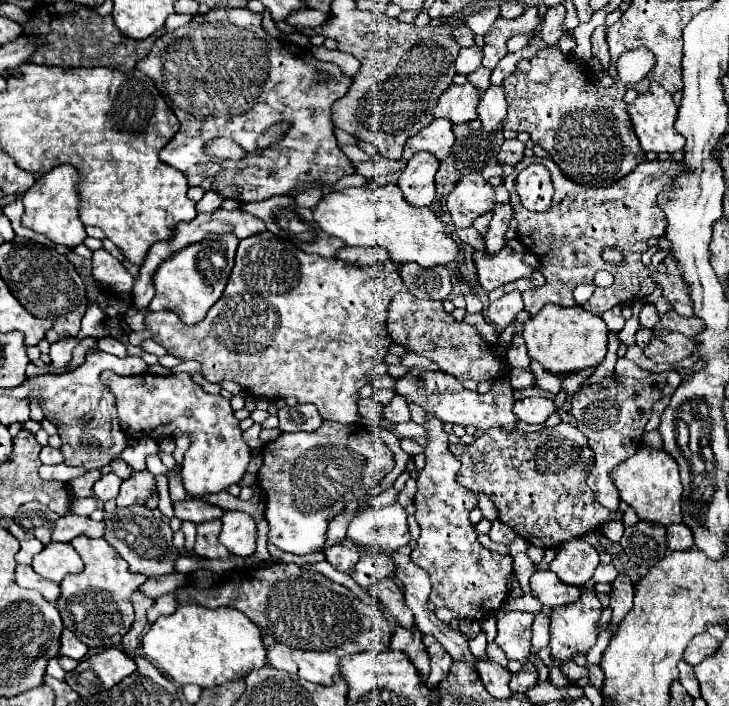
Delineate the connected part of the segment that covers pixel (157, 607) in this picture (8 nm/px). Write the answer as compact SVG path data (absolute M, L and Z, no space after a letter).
M173 593L165 594L157 598L154 605L147 611L147 619L153 624L160 616L174 613L176 606L175 595Z

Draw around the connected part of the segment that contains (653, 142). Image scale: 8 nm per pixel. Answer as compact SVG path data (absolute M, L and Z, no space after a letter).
M651 83L649 91L639 95L631 105L629 105L629 115L631 123L635 129L635 135L643 147L643 151L655 151L655 153L675 153L685 147L685 137L675 131L675 121L677 121L677 111L679 107L673 103L673 95L665 91L659 83Z

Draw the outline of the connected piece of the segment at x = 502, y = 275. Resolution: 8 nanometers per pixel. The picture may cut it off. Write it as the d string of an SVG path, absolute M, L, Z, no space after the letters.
M505 245L497 255L485 255L483 251L473 251L473 263L477 269L477 277L481 287L489 293L509 281L517 281L521 277L529 277L533 269L525 265L523 253Z

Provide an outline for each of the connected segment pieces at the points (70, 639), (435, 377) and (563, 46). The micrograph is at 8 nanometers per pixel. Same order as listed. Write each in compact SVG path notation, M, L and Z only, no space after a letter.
M65 629L63 635L61 635L59 655L67 655L67 657L71 657L71 659L81 661L81 659L85 657L85 653L87 653L87 645L81 643L69 629Z
M411 367L403 377L395 379L395 391L407 401L417 403L423 411L431 413L433 417L441 419L443 423L461 423L461 425L475 425L477 429L491 429L495 425L503 429L515 429L517 417L513 415L513 387L509 385L509 377L497 381L493 389L485 395L477 391L469 391L461 385L461 381L445 371L429 371L421 367Z
M564 26L564 35L559 41L559 47L561 51L563 51L565 55L568 55L573 51L576 45L577 43L573 34L571 32L568 32L568 30Z

